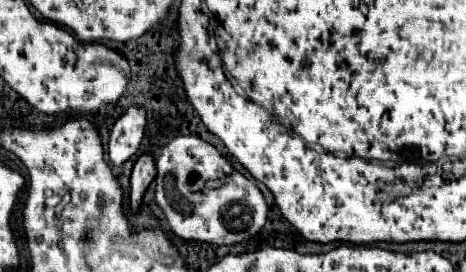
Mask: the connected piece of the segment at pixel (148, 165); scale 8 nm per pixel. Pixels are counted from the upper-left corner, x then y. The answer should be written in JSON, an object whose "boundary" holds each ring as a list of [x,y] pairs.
{"boundary":[[[141,155],[139,161],[137,161],[135,167],[133,167],[133,173],[131,173],[129,209],[131,209],[133,213],[139,211],[141,201],[143,201],[143,195],[145,195],[145,189],[147,189],[149,183],[155,179],[155,175],[157,175],[157,169],[155,169],[153,157],[151,157],[151,155]]]}

